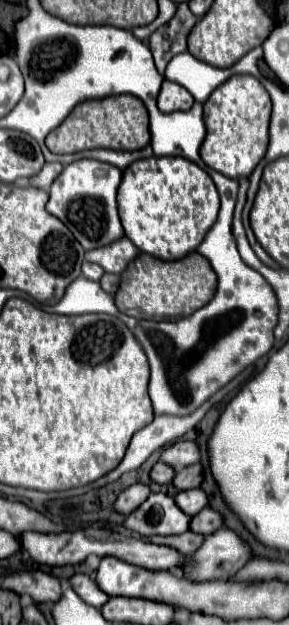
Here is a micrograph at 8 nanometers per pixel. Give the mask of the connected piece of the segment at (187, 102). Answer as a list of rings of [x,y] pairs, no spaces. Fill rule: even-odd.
[[[172,81],[162,83],[162,91],[158,95],[158,107],[162,109],[162,113],[188,111],[192,105],[194,105],[194,97],[184,87]]]

